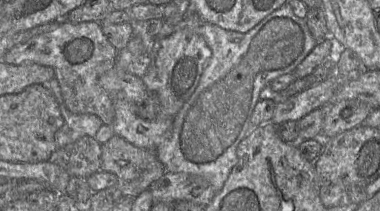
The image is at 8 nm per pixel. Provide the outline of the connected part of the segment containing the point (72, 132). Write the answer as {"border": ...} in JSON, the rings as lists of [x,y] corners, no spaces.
{"border":[[[55,77],[47,85],[54,94],[64,118],[63,126],[56,133],[56,149],[63,148],[84,136],[95,137],[104,124],[102,120],[94,114],[70,112],[65,105],[59,82]]]}

